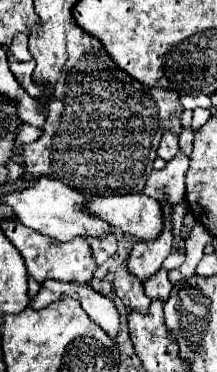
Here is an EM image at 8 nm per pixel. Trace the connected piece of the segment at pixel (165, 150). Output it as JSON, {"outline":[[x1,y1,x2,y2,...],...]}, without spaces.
{"outline":[[166,130,162,134,162,140,160,140,160,148,158,148,158,156,164,158,164,160,170,160,174,158,178,152,178,134]]}

